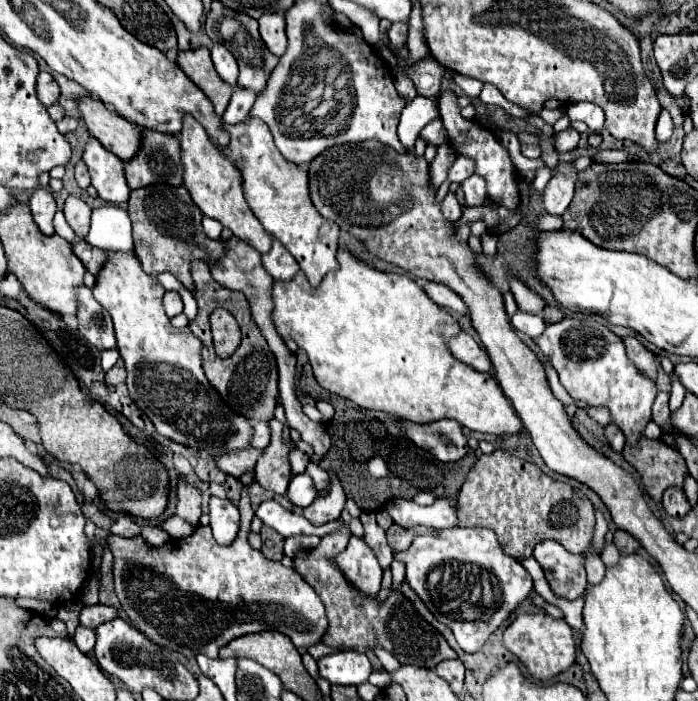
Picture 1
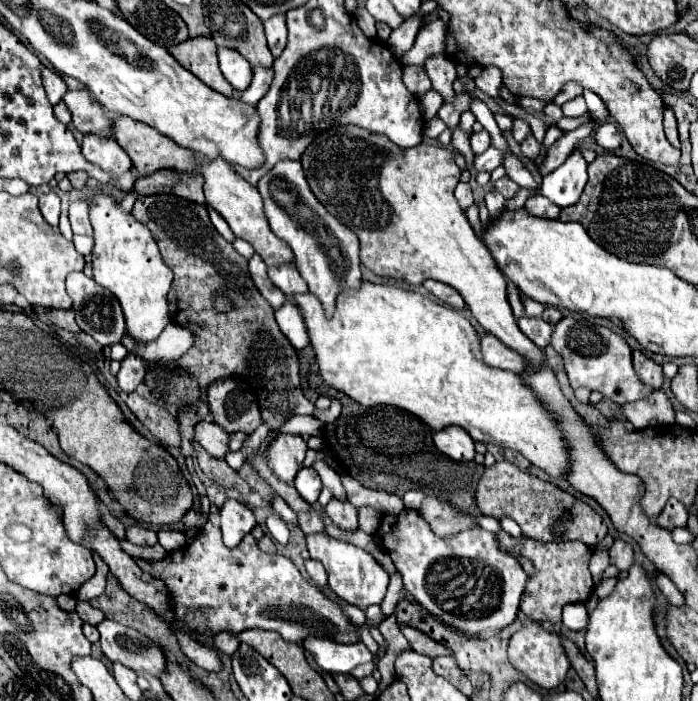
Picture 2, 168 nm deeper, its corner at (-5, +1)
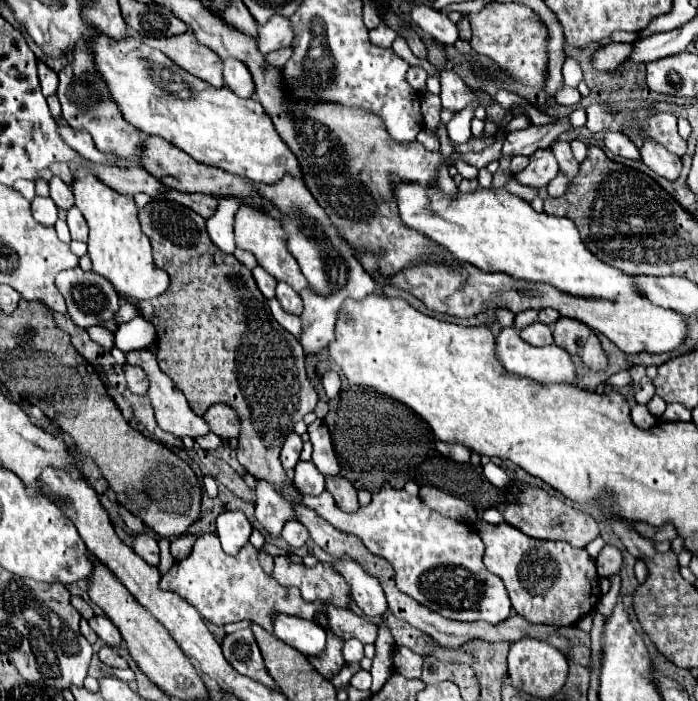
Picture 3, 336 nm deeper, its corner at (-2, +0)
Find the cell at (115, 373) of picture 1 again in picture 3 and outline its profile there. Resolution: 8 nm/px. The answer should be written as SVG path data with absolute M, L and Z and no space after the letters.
M127 364L127 366L125 366L125 378L127 378L129 390L131 390L133 394L147 394L147 390L149 390L149 380L147 380L147 376L145 376L143 370L139 370L137 366Z

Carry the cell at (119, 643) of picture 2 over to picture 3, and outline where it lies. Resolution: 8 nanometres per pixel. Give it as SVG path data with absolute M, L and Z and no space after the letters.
M93 616L89 620L89 626L97 632L97 636L111 648L119 646L123 640L121 640L121 634L119 630L113 626L113 622L107 618L107 616Z

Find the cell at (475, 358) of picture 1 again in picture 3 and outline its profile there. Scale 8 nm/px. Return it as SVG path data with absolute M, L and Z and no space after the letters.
M503 328L499 332L499 336L497 336L497 356L499 356L499 360L503 362L503 366L509 372L513 372L517 376L527 376L527 378L537 380L541 384L551 384L551 382L573 384L577 380L573 358L565 350L561 350L555 344L543 346L543 348L535 348L535 346L523 342L515 328Z

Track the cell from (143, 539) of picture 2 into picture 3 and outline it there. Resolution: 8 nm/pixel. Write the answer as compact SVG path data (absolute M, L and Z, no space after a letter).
M139 534L133 538L133 550L151 566L159 566L159 546L149 534Z

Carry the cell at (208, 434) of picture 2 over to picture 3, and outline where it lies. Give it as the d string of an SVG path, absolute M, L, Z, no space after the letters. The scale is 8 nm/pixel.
M143 348L143 350L131 350L131 352L127 352L125 356L127 356L127 364L141 366L141 368L145 370L147 378L149 378L149 384L151 384L151 386L149 386L147 396L151 398L151 404L153 404L153 408L155 408L155 420L157 420L157 424L159 424L161 430L171 432L171 434L177 436L177 438L183 438L183 436L197 438L197 436L203 436L203 434L209 432L209 426L205 424L205 420L203 420L201 416L197 416L197 414L189 408L183 392L177 390L177 386L173 386L173 380L171 380L167 374L161 372L161 368L159 368L153 352L149 352L147 348Z

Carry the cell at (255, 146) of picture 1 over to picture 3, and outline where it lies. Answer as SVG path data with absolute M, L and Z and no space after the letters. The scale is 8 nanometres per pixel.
M285 176L281 182L277 184L261 184L259 192L273 202L273 206L281 212L279 224L283 226L283 230L289 236L289 252L295 256L295 260L299 262L299 268L303 272L303 276L309 280L309 290L301 290L301 300L305 302L305 310L301 314L301 334L299 334L299 342L305 350L305 354L319 354L323 348L329 346L329 342L333 342L335 338L335 320L337 320L337 310L341 308L341 304L351 298L351 300L363 300L365 296L373 294L375 290L375 282L373 278L365 272L365 268L355 260L353 250L337 236L337 228L333 226L333 222L327 218L325 210L321 210L321 206L317 204L317 200L313 198L313 194L309 194L307 186L291 176Z

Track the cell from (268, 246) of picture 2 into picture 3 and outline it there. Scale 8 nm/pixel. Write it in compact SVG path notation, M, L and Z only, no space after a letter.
M247 204L239 206L239 210L235 214L235 242L239 248L251 252L257 258L259 266L263 266L273 278L287 282L297 292L301 292L303 288L309 288L305 276L299 270L297 260L289 254L289 250L285 246L285 234L281 234L281 226L277 226L277 222L273 218L269 218L265 212L253 210Z

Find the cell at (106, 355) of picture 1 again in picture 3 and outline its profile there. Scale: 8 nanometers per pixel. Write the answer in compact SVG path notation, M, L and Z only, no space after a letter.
M141 316L133 318L127 324L121 324L115 332L115 346L123 352L149 348L151 344L155 344L155 340L157 340L155 326L149 326L149 322Z

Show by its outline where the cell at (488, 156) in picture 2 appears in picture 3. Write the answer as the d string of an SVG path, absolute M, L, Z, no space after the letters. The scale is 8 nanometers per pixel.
M557 118L555 122L545 124L545 126L531 124L525 130L509 132L503 142L503 156L515 156L515 154L531 156L539 148L549 148L551 142L557 140L559 134L569 132L569 130L571 130L569 118Z

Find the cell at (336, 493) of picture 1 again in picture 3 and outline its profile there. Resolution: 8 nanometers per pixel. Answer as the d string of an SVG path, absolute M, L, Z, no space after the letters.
M293 520L293 522L287 522L287 524L285 524L281 536L283 536L283 540L289 544L289 548L295 550L295 548L301 548L301 546L307 542L309 532L305 530L305 526L303 526L301 522Z

